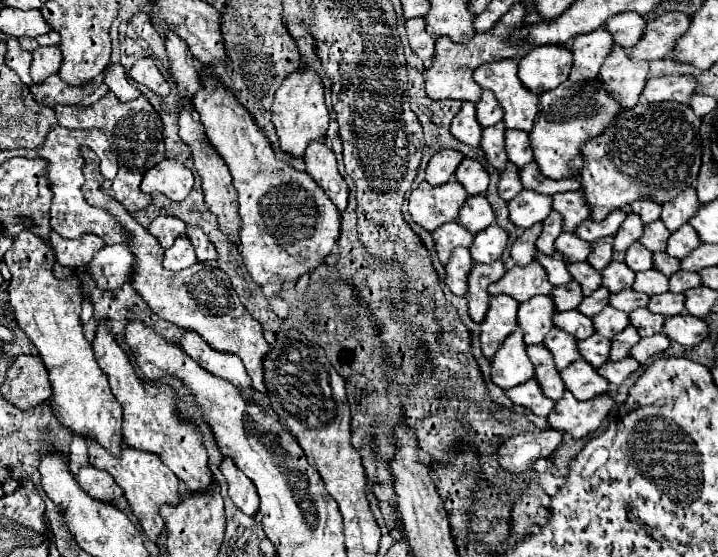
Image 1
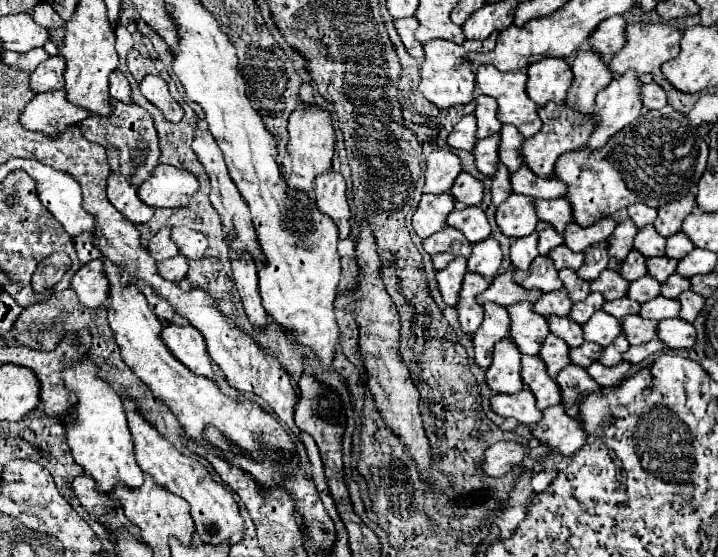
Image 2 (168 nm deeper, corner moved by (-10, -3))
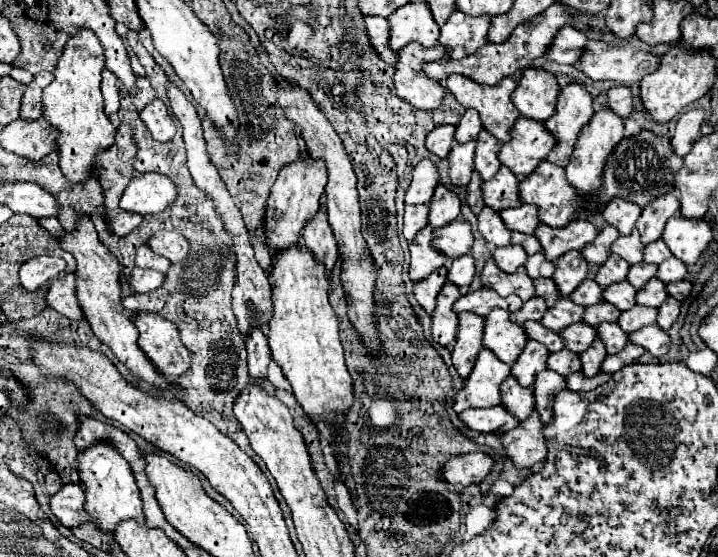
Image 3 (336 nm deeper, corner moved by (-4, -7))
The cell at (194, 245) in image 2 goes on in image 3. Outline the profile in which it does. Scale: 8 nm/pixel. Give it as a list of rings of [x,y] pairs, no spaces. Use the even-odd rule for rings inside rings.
[[[157,231],[149,237],[147,245],[153,249],[153,253],[167,257],[171,263],[179,263],[189,251],[189,243],[185,241],[185,237],[173,231]]]

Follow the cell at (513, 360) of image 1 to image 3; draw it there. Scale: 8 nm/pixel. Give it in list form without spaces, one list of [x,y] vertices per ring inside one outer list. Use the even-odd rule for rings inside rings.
[[[481,349],[463,389],[453,395],[453,411],[461,413],[471,407],[481,409],[499,405],[499,385],[505,381],[505,377],[509,377],[509,365],[501,363],[493,353],[489,353],[489,349]]]

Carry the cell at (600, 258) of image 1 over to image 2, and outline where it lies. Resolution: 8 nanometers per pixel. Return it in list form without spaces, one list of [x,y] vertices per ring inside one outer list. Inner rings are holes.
[[[601,241],[597,245],[591,245],[585,251],[585,263],[583,267],[577,271],[581,279],[585,281],[593,281],[595,277],[599,277],[599,273],[603,269],[607,269],[609,263],[609,253],[607,253],[607,241]]]

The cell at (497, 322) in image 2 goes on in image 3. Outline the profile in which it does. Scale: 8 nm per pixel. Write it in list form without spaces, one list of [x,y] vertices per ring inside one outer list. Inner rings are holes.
[[[459,313],[459,331],[451,349],[451,361],[457,373],[465,379],[477,359],[483,337],[483,319],[475,313]]]

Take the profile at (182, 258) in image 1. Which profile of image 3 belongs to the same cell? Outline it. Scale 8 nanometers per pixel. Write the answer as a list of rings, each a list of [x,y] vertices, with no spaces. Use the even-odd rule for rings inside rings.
[[[133,267],[129,275],[129,287],[133,293],[149,293],[157,289],[163,283],[163,273],[157,273],[153,269],[139,269]]]

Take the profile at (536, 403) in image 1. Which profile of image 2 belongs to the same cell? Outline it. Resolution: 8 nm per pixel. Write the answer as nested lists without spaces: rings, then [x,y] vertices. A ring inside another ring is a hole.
[[[523,389],[515,395],[499,395],[491,397],[491,409],[501,417],[515,417],[519,423],[535,425],[543,419],[543,411],[537,409],[535,395],[529,389]]]

